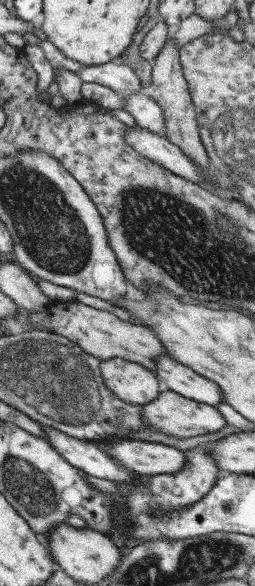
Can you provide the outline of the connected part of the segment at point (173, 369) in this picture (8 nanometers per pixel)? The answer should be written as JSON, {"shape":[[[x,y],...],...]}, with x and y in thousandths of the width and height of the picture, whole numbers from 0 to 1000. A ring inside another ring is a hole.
{"shape":[[[659,604],[608,611],[608,637],[667,667],[718,674],[769,686],[851,693],[878,686],[867,664],[827,648],[812,648],[757,635],[733,625],[702,621]]]}

